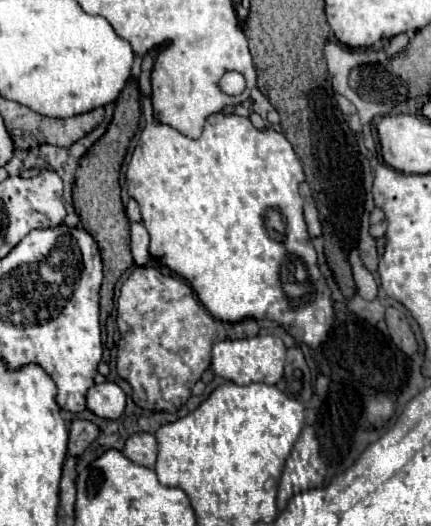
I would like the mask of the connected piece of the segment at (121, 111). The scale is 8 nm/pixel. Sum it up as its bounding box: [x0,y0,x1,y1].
[73,78,141,324]

